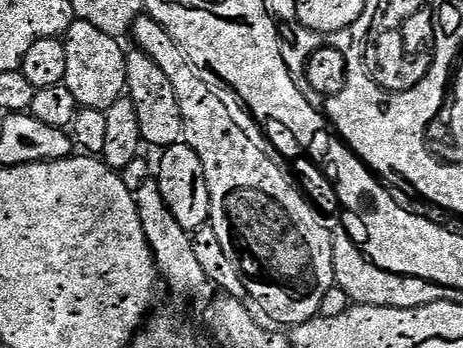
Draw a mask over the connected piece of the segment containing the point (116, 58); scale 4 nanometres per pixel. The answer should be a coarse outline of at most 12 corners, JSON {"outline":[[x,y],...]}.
{"outline":[[74,20],[64,85],[78,106],[108,111],[127,89],[126,50]]}

